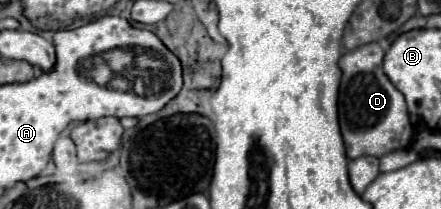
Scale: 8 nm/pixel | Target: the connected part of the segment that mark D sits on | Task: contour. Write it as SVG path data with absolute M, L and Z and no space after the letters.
M368 43L344 53L338 61L338 67L342 71L338 113L348 159L356 159L362 155L382 157L390 151L408 149L412 145L414 135L404 95L384 75L382 59L384 49L378 43Z

